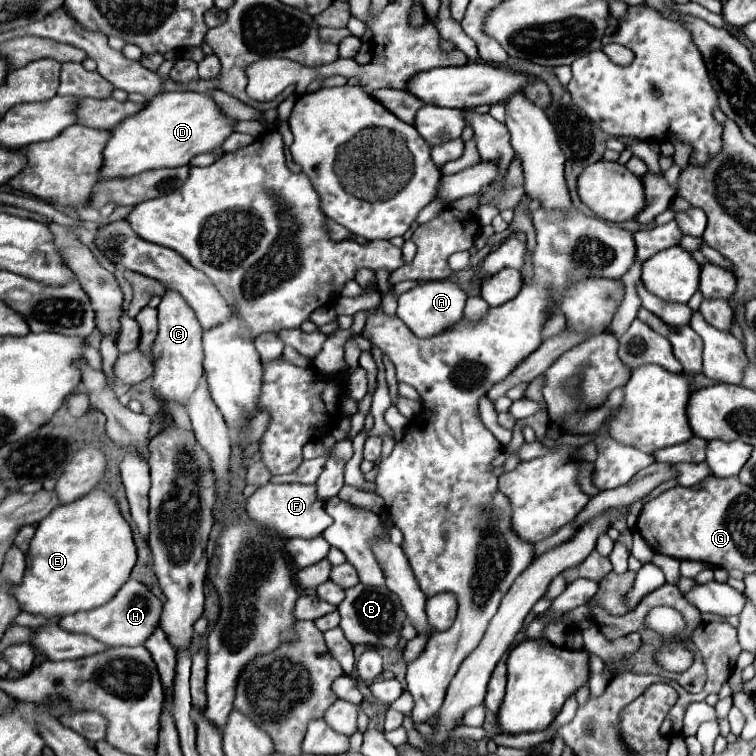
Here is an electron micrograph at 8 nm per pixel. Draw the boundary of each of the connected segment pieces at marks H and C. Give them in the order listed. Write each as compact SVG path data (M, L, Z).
M128 580L108 604L98 606L94 610L68 614L60 620L60 626L82 634L92 634L96 640L108 646L142 646L158 628L162 608L164 604L160 602L160 598L156 598L144 584Z
M166 288L162 302L158 306L158 336L154 340L152 352L154 352L154 382L152 382L152 390L156 400L160 402L168 402L168 400L176 400L186 404L186 400L190 398L192 390L196 390L198 380L202 376L202 326L194 314L194 310L184 302L184 298Z

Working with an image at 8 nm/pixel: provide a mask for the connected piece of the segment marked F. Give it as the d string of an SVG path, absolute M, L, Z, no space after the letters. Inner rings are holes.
M270 482L258 488L246 500L246 510L252 516L252 520L286 540L320 536L332 524L332 518L326 514L324 506L326 502L318 498L316 484L272 484Z

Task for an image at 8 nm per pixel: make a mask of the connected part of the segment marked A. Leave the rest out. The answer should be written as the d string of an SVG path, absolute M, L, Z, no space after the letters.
M452 280L422 282L422 284L414 286L412 290L400 294L396 314L416 336L428 338L428 336L444 330L444 326L452 326L452 322L458 322L462 318L466 298L468 298L468 294Z

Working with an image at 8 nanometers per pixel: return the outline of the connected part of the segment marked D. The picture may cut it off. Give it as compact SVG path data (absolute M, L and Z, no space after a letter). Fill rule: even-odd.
M166 92L152 98L142 110L124 118L110 132L102 150L102 178L130 178L146 170L188 164L196 154L210 152L232 134L234 120L216 106L210 94Z

